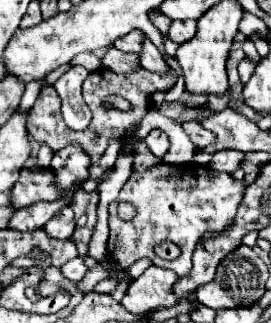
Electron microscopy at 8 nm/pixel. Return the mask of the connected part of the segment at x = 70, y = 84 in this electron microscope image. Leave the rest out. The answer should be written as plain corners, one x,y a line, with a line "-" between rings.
72,66
60,80
54,84
58,96
62,98
62,116
68,128
72,130
86,130
92,112
82,98
82,82
90,72
82,66

